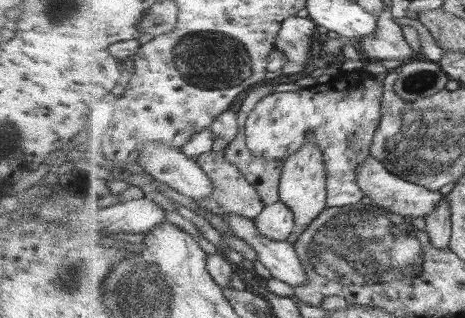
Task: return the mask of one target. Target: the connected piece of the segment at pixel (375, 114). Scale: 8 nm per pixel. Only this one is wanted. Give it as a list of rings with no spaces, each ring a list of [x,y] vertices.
[[[347,67],[333,71],[331,80],[324,84],[316,83],[314,87],[297,91],[273,92],[272,95],[261,99],[250,111],[246,120],[246,143],[252,154],[257,157],[285,162],[308,141],[316,141],[317,145],[321,145],[328,173],[328,207],[350,207],[365,197],[364,190],[358,183],[357,168],[364,163],[365,156],[369,155],[375,132],[382,120],[381,100],[384,93],[384,82],[377,81],[375,75],[370,75],[365,69],[351,72]]]

